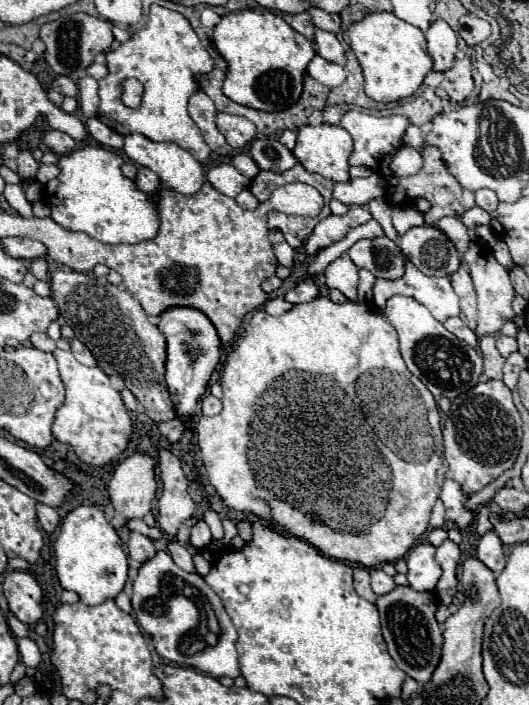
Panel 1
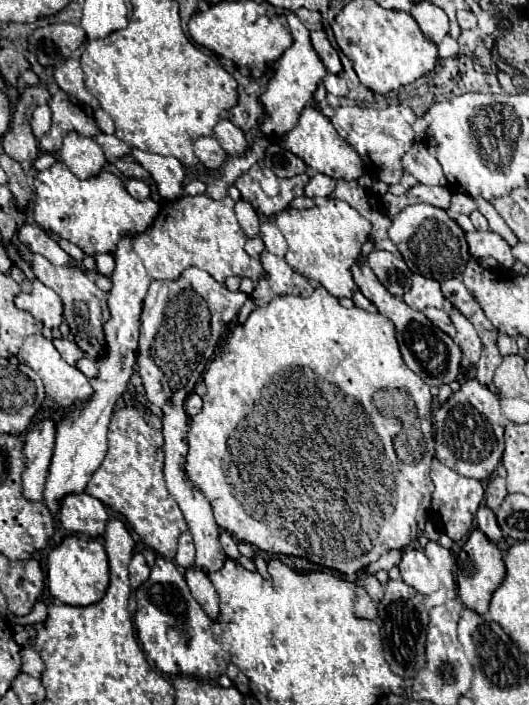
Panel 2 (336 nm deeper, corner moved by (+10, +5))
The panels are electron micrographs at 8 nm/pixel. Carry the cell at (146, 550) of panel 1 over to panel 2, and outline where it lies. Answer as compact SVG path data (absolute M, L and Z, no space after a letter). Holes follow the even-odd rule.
M135 554L131 564L129 564L129 574L131 574L131 588L137 590L147 578L149 578L149 566L145 564L145 558L141 554Z

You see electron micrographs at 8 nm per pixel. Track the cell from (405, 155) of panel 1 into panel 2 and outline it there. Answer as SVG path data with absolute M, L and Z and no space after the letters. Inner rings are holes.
M415 142L411 150L403 156L403 168L407 174L413 174L421 184L427 186L447 186L447 178L437 164L437 158L425 148L425 142Z

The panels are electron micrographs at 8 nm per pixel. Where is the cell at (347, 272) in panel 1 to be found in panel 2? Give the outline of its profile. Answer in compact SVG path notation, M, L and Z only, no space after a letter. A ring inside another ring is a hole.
M327 200L325 204L309 210L287 208L275 216L275 224L289 244L285 262L295 272L317 280L335 298L351 298L357 292L349 264L353 264L353 260L361 254L361 246L369 238L371 224L355 208L341 200Z

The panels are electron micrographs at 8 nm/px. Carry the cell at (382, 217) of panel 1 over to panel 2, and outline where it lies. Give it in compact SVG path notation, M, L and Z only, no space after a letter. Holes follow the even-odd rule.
M307 106L301 116L299 116L299 124L297 128L293 128L291 132L287 132L280 139L280 145L287 148L289 152L293 152L295 156L299 156L309 168L327 174L335 180L357 180L359 176L363 176L363 162L359 158L359 154L355 152L355 148L351 144L347 144L337 130L333 128L333 124L329 122L329 118L325 118L317 108Z

